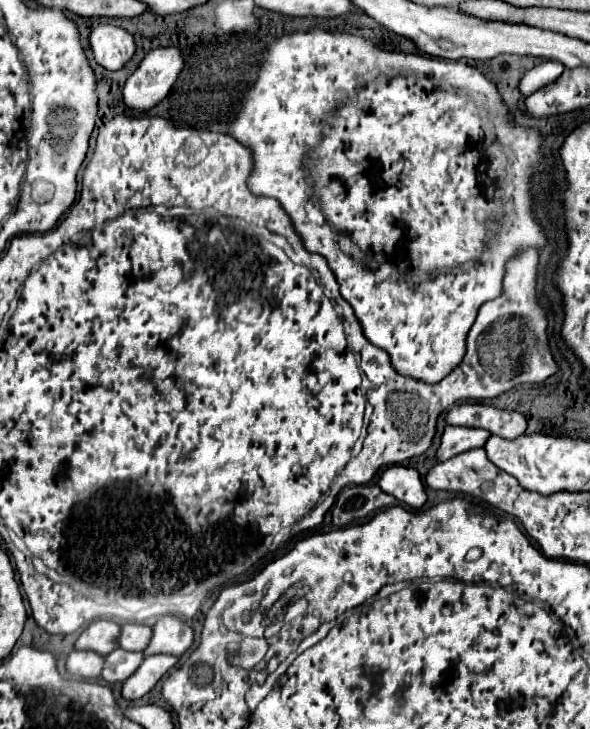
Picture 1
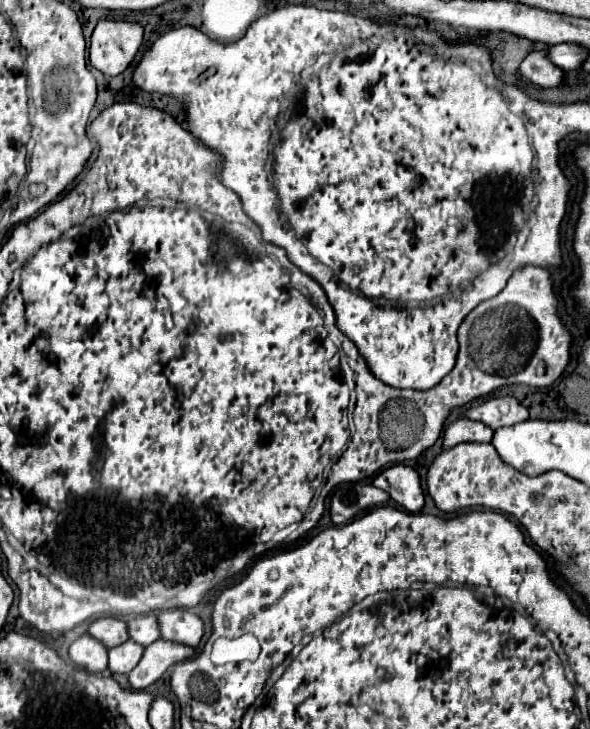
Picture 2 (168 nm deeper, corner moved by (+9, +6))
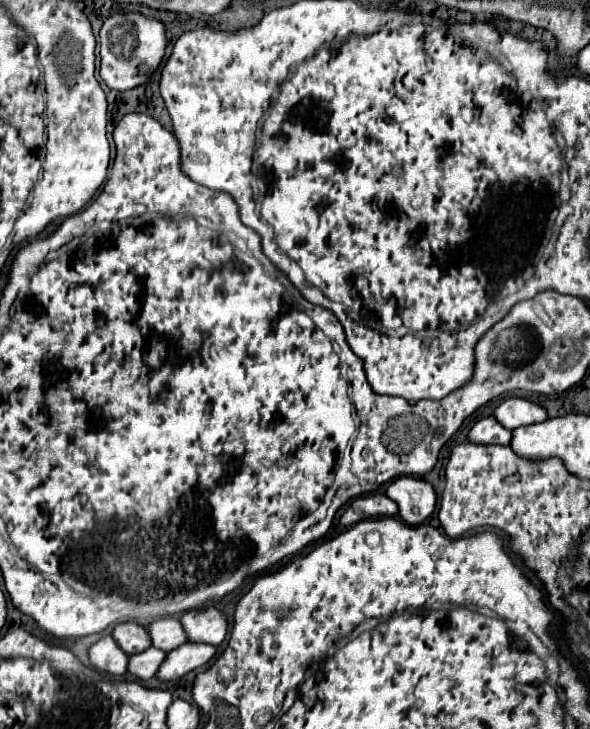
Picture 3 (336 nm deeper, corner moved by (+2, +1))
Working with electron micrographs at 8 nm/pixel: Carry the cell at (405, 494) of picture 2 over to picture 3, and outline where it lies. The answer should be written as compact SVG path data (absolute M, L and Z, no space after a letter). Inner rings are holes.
M410 475L396 477L390 483L386 495L398 503L400 517L410 525L424 523L432 515L436 505L434 487L424 479L410 477Z

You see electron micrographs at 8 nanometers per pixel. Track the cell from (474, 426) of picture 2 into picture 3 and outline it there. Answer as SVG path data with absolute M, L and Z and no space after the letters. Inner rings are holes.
M486 417L486 419L480 419L470 429L468 441L478 443L478 445L508 445L510 443L510 433L512 431L498 425L498 421L494 421L492 417Z

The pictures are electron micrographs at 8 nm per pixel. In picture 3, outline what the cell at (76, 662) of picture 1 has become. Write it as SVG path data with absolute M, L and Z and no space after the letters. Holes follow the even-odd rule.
M106 635L100 641L96 641L90 651L88 651L90 663L104 673L110 675L124 675L126 673L126 665L128 665L128 655L118 647L118 643Z

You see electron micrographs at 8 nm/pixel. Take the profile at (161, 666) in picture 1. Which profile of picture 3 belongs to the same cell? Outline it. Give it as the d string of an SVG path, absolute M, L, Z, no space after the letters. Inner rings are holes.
M184 643L170 653L166 653L166 659L162 661L156 679L160 681L172 681L180 679L192 669L198 669L206 665L216 655L216 647L204 645L204 643Z

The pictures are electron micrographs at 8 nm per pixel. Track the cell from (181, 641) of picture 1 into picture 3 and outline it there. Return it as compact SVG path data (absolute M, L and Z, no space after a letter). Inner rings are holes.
M214 607L186 611L180 617L180 623L182 623L182 629L184 629L188 641L206 643L206 645L214 645L214 647L224 641L226 629L228 629L224 615Z

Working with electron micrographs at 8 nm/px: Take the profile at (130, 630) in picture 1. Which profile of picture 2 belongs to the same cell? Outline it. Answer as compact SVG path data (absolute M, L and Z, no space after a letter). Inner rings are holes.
M155 614L131 618L127 622L127 628L129 628L131 640L135 640L141 646L153 644L159 638L159 622L157 622L157 616Z

